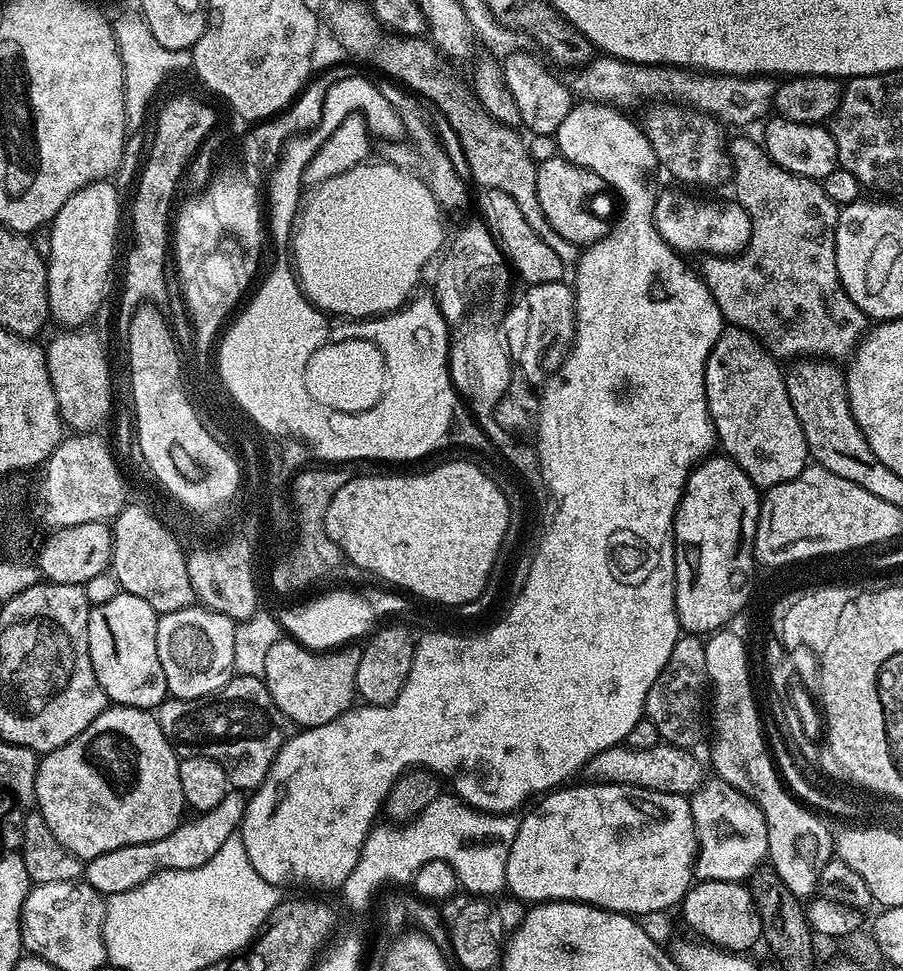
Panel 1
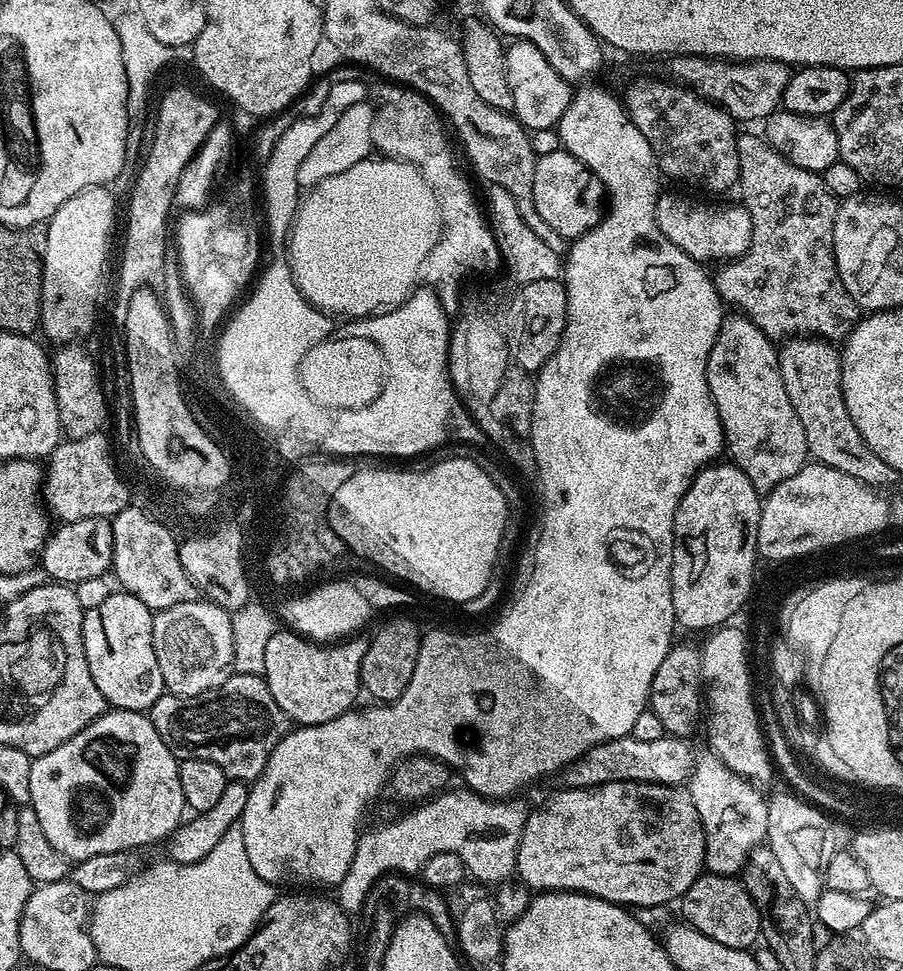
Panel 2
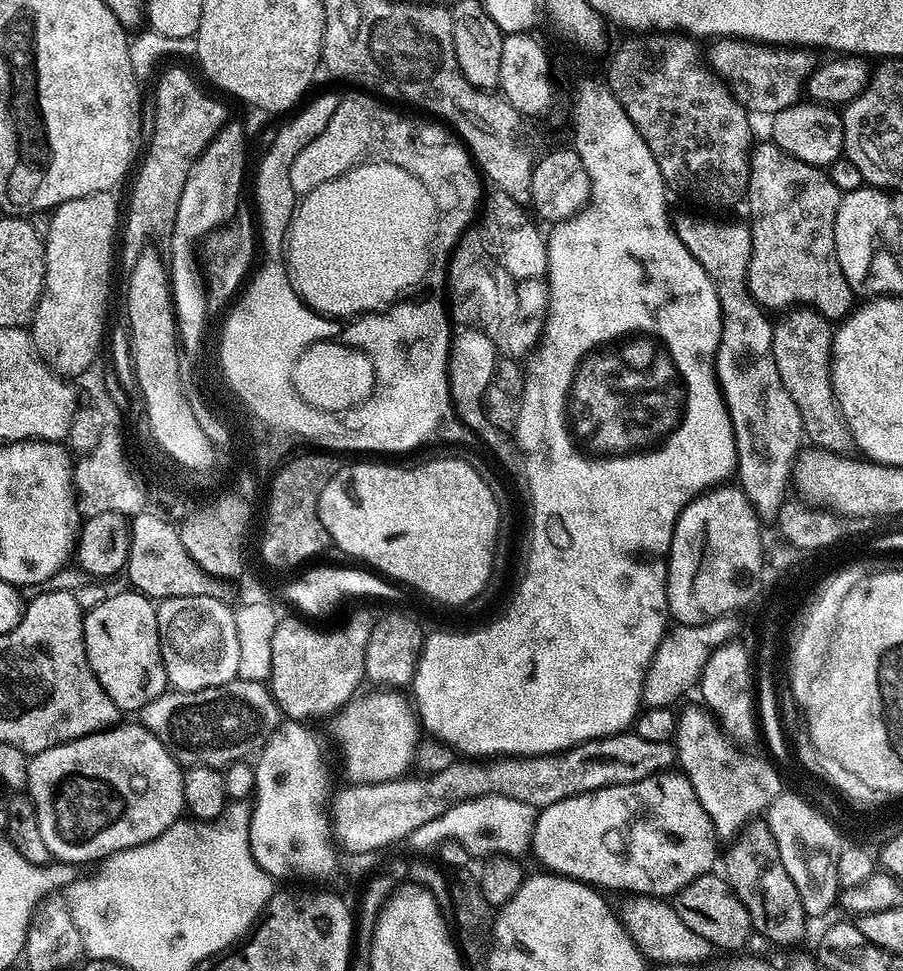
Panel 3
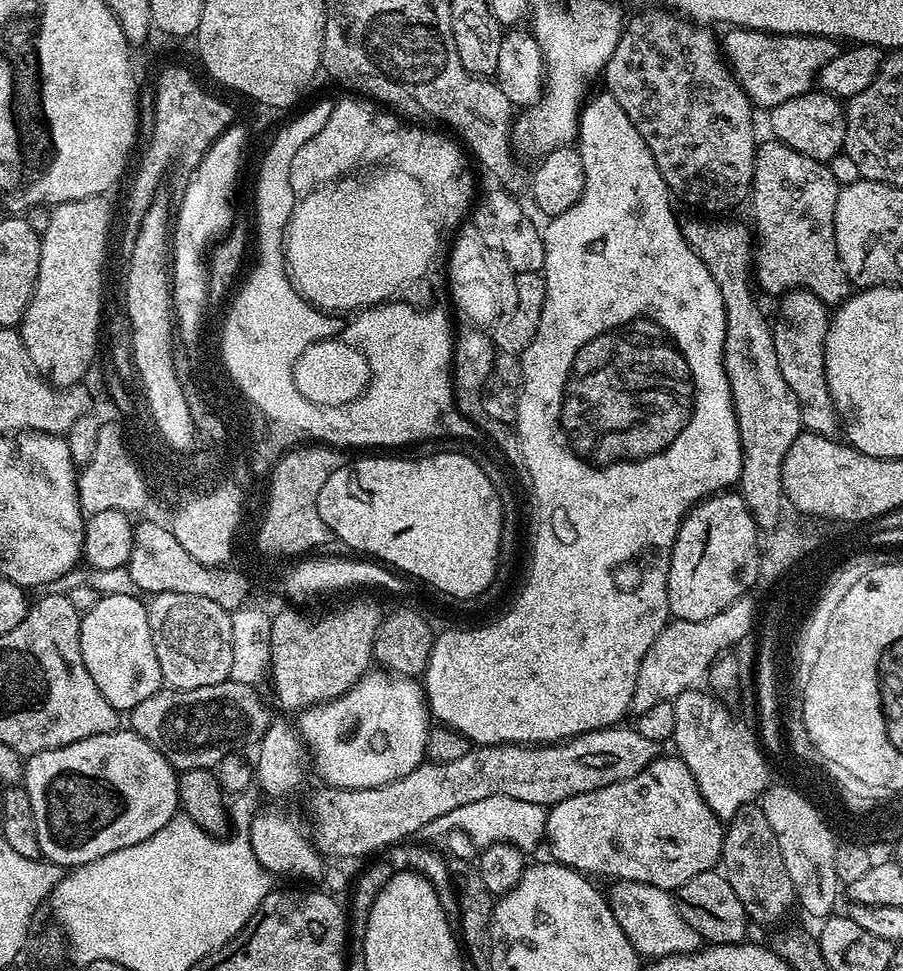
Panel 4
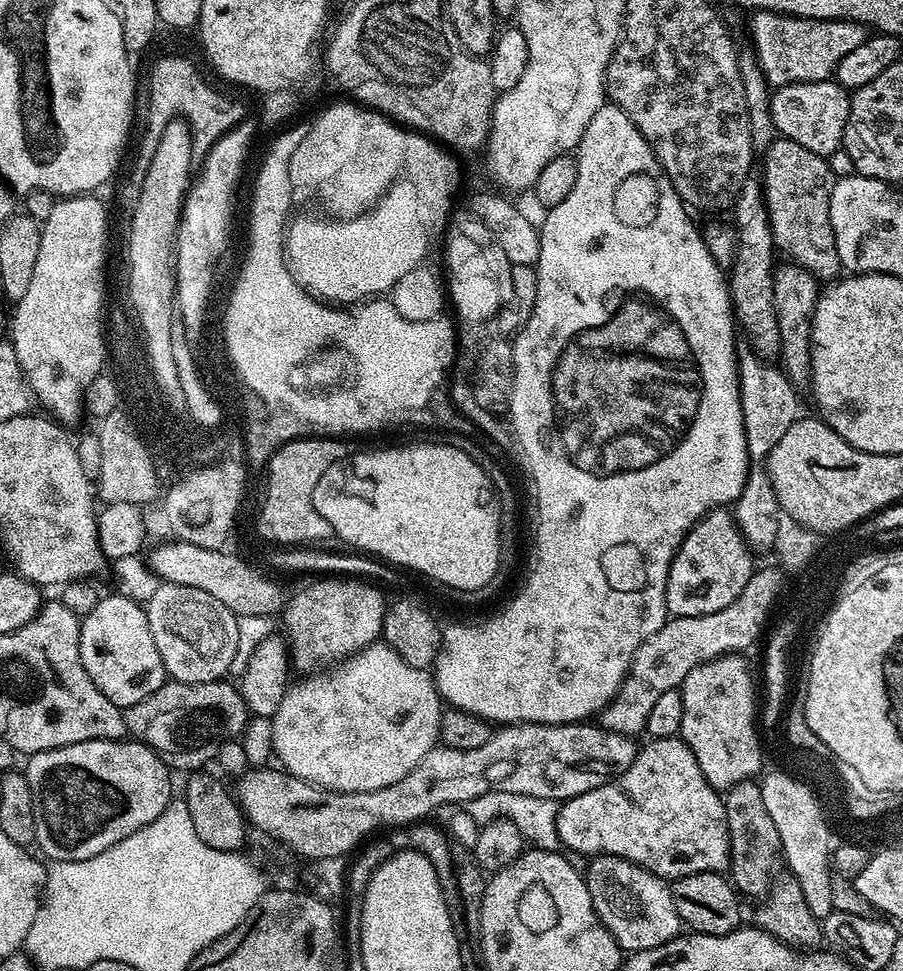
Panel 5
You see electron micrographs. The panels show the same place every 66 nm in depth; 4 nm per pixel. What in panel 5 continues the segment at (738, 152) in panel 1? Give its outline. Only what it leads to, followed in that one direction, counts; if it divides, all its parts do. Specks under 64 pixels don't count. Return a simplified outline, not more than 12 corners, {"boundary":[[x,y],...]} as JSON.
{"boundary":[[763,149],[772,242],[820,282],[841,275],[825,157]]}

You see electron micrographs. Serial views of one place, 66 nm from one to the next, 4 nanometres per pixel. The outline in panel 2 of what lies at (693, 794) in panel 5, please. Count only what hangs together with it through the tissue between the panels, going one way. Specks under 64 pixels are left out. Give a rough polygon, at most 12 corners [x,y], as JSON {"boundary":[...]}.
{"boundary":[[674,784],[564,788],[515,875],[612,904],[679,901],[705,871]]}

